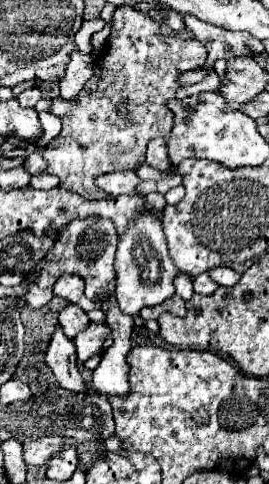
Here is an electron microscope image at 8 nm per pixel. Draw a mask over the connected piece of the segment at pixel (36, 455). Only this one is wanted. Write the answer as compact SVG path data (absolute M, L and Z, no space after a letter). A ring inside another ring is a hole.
M42 437L38 441L26 441L24 447L24 461L26 465L34 465L40 467L44 465L54 453L58 453L58 449L62 449L64 441L62 437Z

